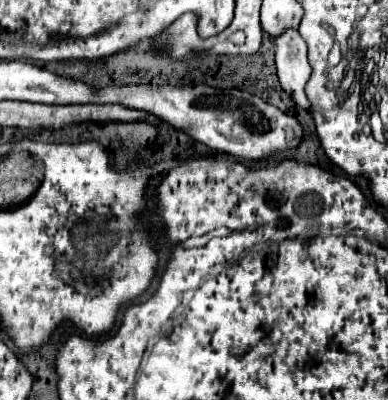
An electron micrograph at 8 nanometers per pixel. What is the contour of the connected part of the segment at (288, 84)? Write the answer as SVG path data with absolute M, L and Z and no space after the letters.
M284 29L274 37L276 43L276 69L282 89L296 101L298 107L310 107L304 85L310 77L310 65L306 59L306 43L296 29Z

